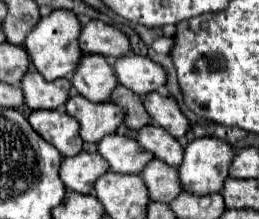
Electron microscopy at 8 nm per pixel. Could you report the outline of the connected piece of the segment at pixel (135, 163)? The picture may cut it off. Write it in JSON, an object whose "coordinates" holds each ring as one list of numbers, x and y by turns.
{"coordinates":[[109,134,97,142,97,152,109,162,109,168,119,174,139,174,139,168,147,164,153,156,151,152,139,148,133,138]]}

